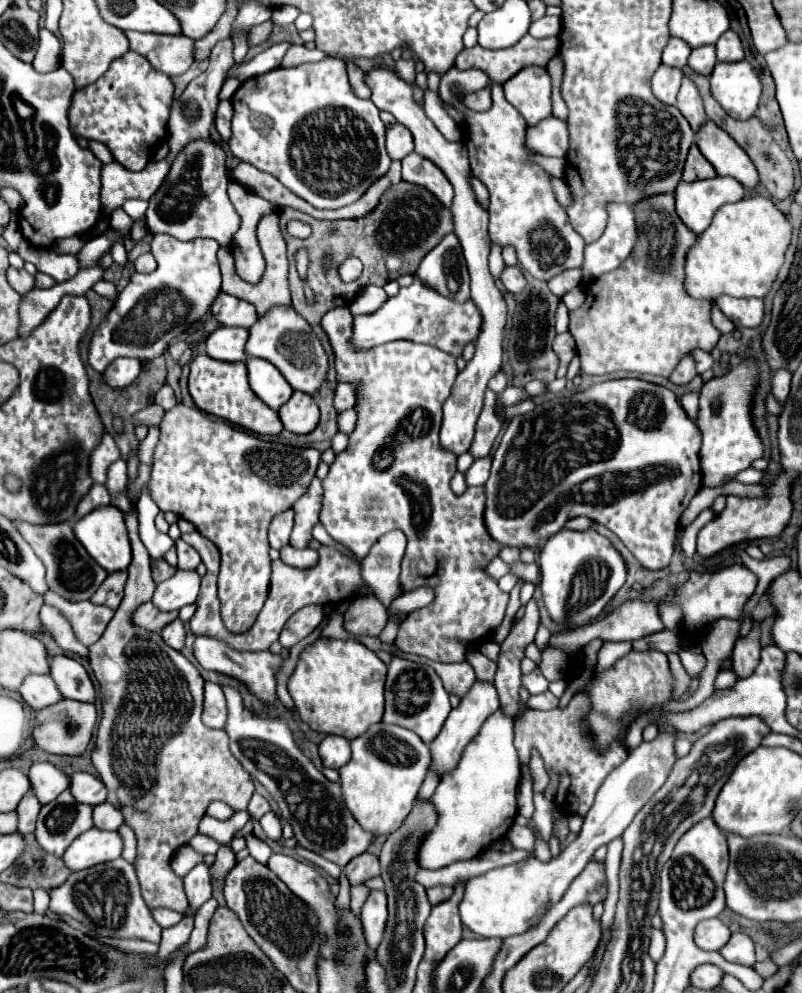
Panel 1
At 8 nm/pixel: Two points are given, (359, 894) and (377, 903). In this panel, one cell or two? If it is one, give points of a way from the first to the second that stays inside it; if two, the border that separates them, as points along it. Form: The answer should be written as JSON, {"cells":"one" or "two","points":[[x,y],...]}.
{"cells":"two","points":[[360,918],[363,905],[369,898],[370,890]]}

